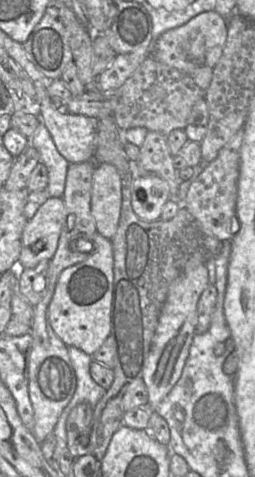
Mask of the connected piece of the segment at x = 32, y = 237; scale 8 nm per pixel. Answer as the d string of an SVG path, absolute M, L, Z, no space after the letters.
M49 197L40 205L22 231L17 261L19 269L34 268L41 261L52 259L65 219L64 202L61 198Z

